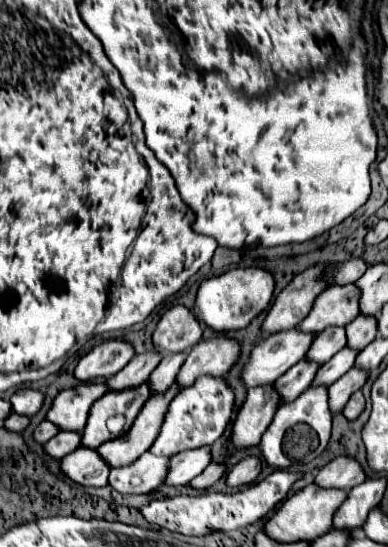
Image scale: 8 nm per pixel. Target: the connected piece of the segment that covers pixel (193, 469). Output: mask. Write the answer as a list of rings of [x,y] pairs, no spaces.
[[[209,448],[185,450],[169,460],[169,476],[165,476],[165,486],[183,486],[201,474],[211,462]]]

